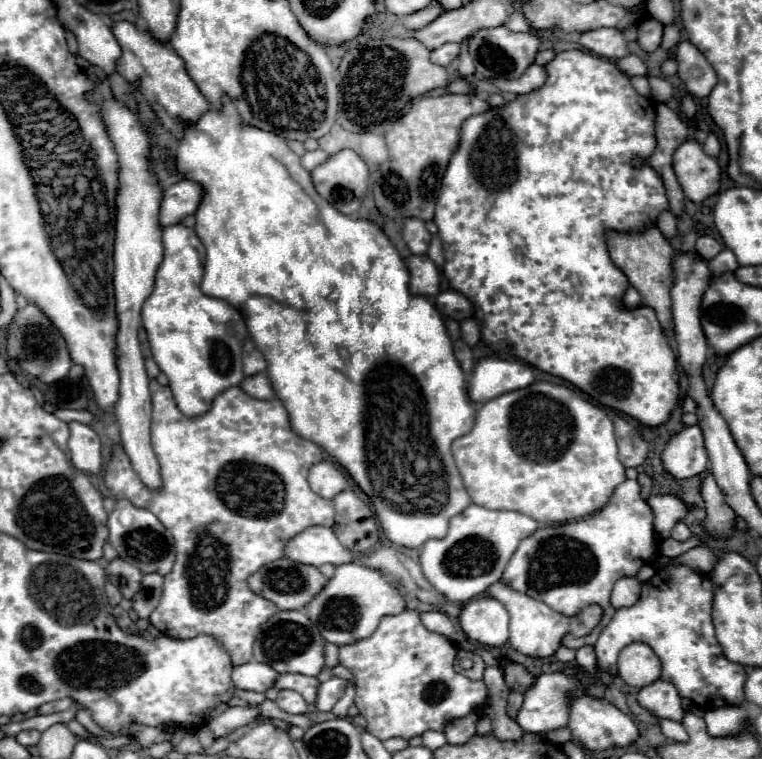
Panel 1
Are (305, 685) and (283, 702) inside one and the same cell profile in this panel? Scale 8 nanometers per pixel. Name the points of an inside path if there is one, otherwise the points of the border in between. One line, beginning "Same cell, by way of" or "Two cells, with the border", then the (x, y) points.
Two cells, with the border (280, 691), (284, 689), (295, 690), (295, 692), (301, 694), (301, 696), (307, 701), (307, 704), (312, 707)

